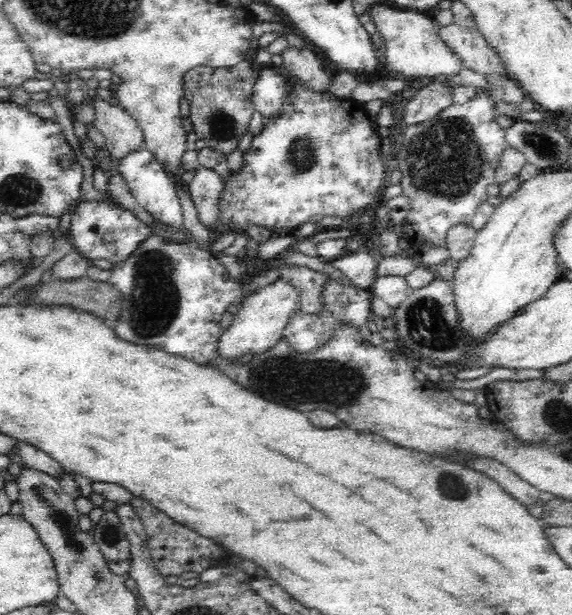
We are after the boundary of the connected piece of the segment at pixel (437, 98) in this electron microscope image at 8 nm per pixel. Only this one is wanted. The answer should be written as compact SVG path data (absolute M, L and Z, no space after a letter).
M430 82L422 88L414 98L404 102L404 116L400 118L408 128L418 126L426 120L432 120L444 108L452 106L452 88L444 86L442 82Z

